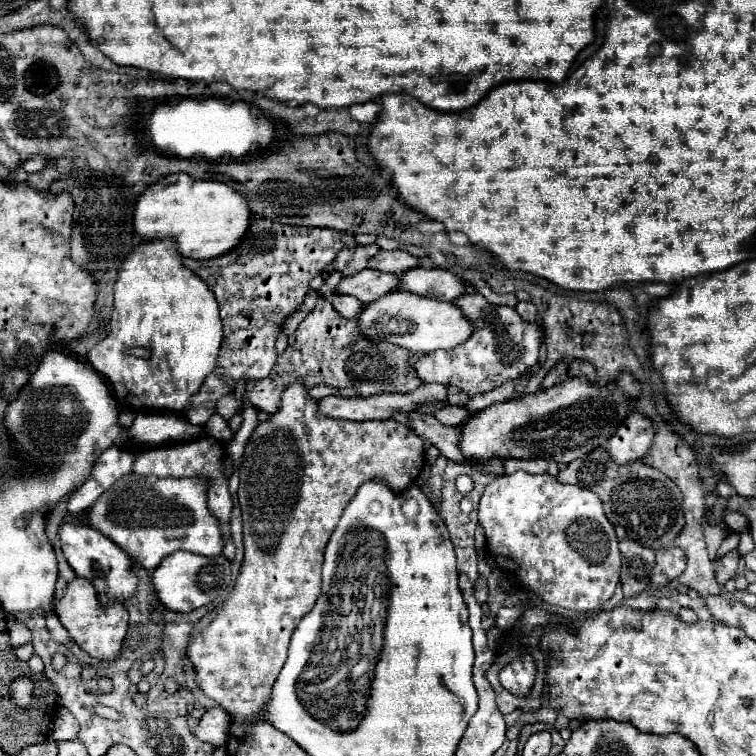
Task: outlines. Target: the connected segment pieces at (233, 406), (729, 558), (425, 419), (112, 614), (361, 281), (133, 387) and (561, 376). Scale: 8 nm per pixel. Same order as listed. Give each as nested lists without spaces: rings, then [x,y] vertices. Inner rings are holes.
[[[225,395],[225,397],[221,397],[221,399],[217,401],[217,413],[219,413],[225,421],[229,421],[229,419],[237,413],[237,409],[239,409],[239,403],[237,403],[237,399],[235,399],[233,395]]]
[[[733,549],[733,551],[729,551],[727,555],[723,555],[723,557],[717,559],[715,577],[717,577],[717,581],[719,581],[721,585],[725,585],[725,581],[729,581],[729,579],[735,577],[737,565],[739,565],[739,557],[741,557],[739,549]]]
[[[415,411],[413,415],[409,415],[411,419],[411,429],[423,437],[427,443],[435,445],[447,459],[467,465],[465,455],[459,449],[459,439],[461,439],[461,427],[447,427],[443,423],[439,423],[433,415]]]
[[[75,577],[63,595],[63,599],[55,605],[55,615],[59,617],[61,625],[69,631],[71,639],[91,657],[101,661],[115,661],[123,645],[123,637],[127,633],[127,609],[119,603],[111,607],[97,605],[97,591],[87,579]]]
[[[365,269],[365,271],[361,271],[349,279],[341,279],[337,293],[353,295],[353,297],[361,299],[363,303],[373,303],[379,297],[383,297],[391,291],[397,291],[399,281],[401,281],[401,277],[397,277],[393,273],[381,273],[381,271]]]
[[[153,239],[135,247],[119,267],[115,281],[115,305],[109,321],[109,335],[101,339],[89,353],[87,359],[107,377],[111,383],[115,397],[121,405],[129,409],[159,409],[159,411],[175,411],[181,413],[189,405],[191,397],[199,391],[205,377],[215,369],[217,353],[223,339],[219,307],[213,291],[183,265],[181,253],[177,251],[177,243],[173,239]],[[129,347],[147,347],[151,351],[149,359],[127,355]]]
[[[557,363],[543,379],[543,389],[551,387],[551,385],[557,385],[557,383],[563,383],[567,379],[567,365],[565,363]]]

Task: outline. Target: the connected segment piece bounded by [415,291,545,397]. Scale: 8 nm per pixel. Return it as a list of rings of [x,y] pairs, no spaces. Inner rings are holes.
[[[477,291],[465,295],[465,299],[457,299],[455,305],[461,307],[467,319],[471,319],[475,333],[461,347],[447,349],[447,351],[433,351],[421,357],[415,363],[415,369],[423,383],[455,385],[457,389],[465,391],[469,397],[475,397],[479,393],[493,391],[505,381],[517,379],[529,367],[537,365],[539,345],[545,335],[545,331],[537,323],[523,321],[513,307],[491,305]]]

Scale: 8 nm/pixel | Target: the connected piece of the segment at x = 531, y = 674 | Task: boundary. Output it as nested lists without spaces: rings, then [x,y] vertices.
[[[523,655],[523,657],[515,657],[507,667],[503,667],[503,671],[499,671],[499,681],[509,693],[519,697],[529,697],[531,687],[535,683],[535,675],[537,675],[537,667],[533,657]]]

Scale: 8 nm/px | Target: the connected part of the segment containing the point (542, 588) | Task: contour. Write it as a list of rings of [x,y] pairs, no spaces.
[[[513,473],[501,475],[485,487],[479,501],[479,525],[485,529],[487,551],[503,571],[511,571],[529,591],[539,595],[545,603],[575,609],[593,611],[613,597],[619,583],[621,553],[619,539],[613,525],[603,513],[601,499],[593,491],[573,485],[561,485],[551,475]]]

